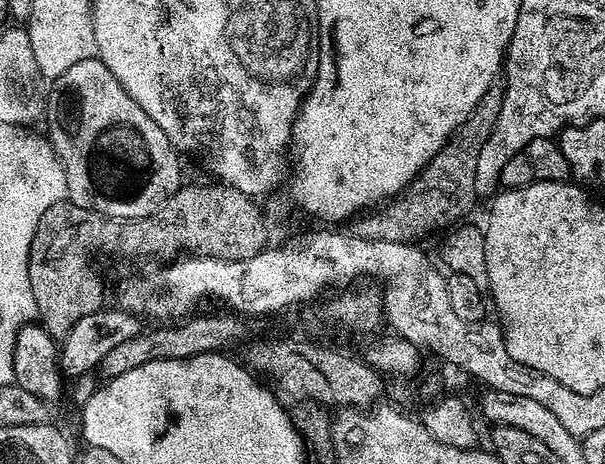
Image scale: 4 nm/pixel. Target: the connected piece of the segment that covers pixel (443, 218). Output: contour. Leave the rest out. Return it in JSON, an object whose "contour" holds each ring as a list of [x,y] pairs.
{"contour":[[[482,106],[475,107],[474,115],[469,116],[456,131],[446,140],[446,145],[423,166],[417,176],[406,185],[397,195],[390,197],[381,206],[371,207],[361,214],[353,217],[353,235],[369,240],[401,240],[403,242],[413,241],[418,234],[426,230],[436,228],[449,229],[457,225],[463,219],[461,217],[474,204],[476,193],[474,190],[474,174],[476,172],[476,154],[479,153],[480,146],[486,141],[486,136],[490,133],[492,112]]]}

